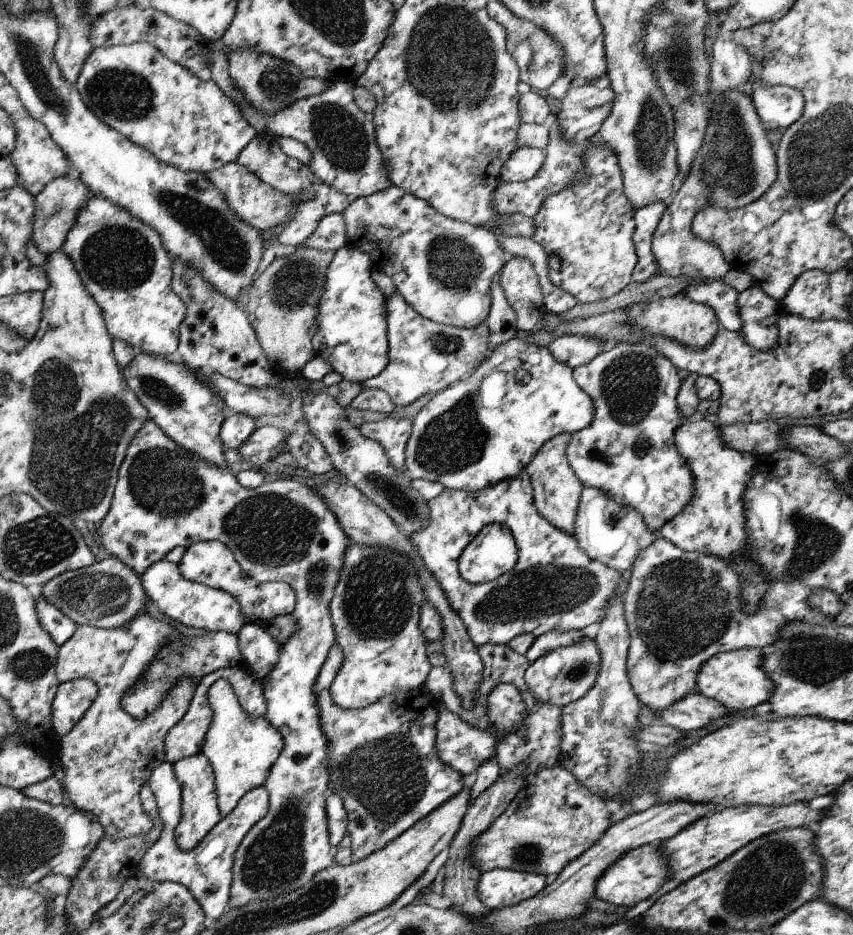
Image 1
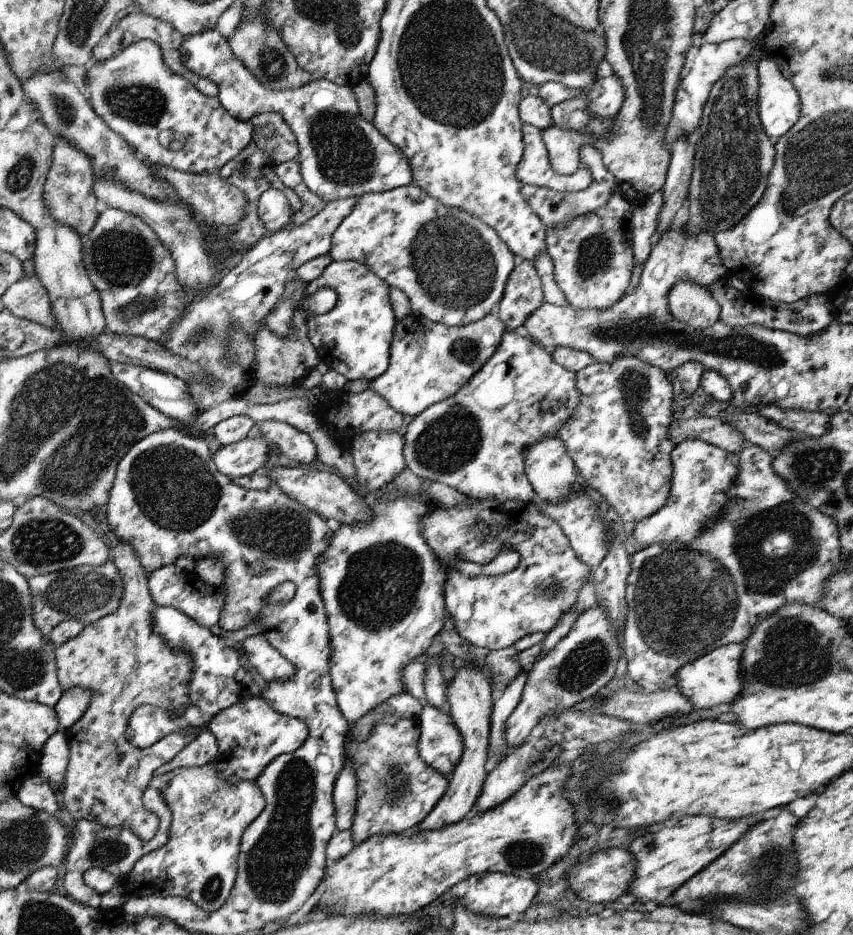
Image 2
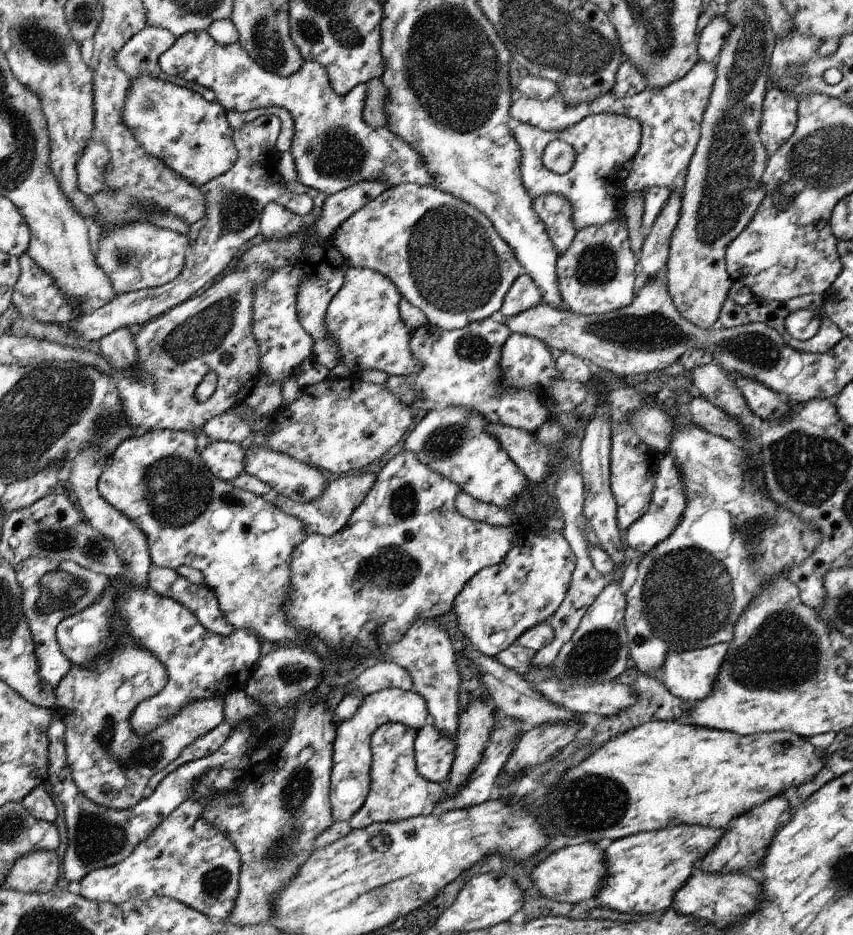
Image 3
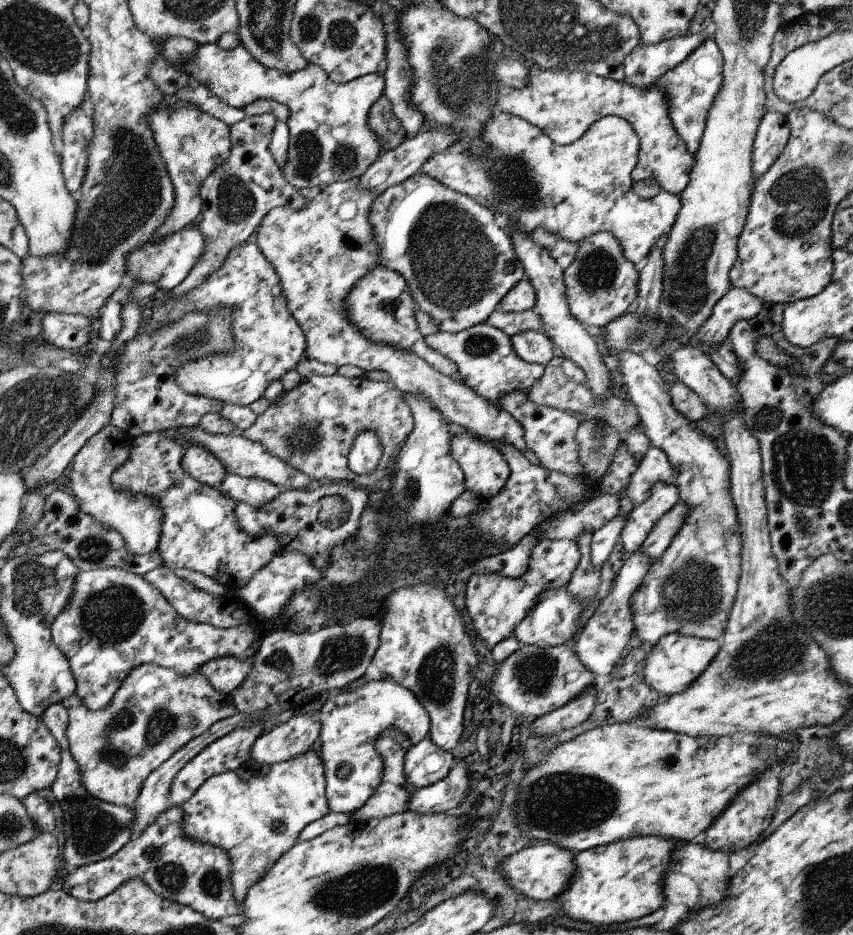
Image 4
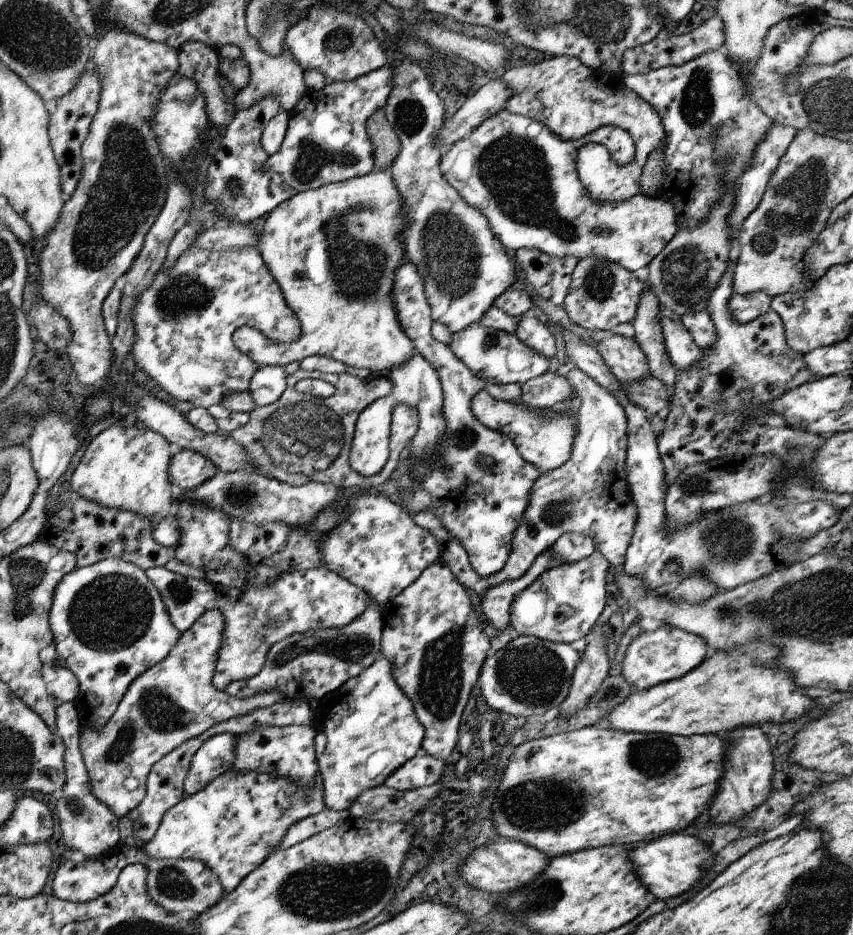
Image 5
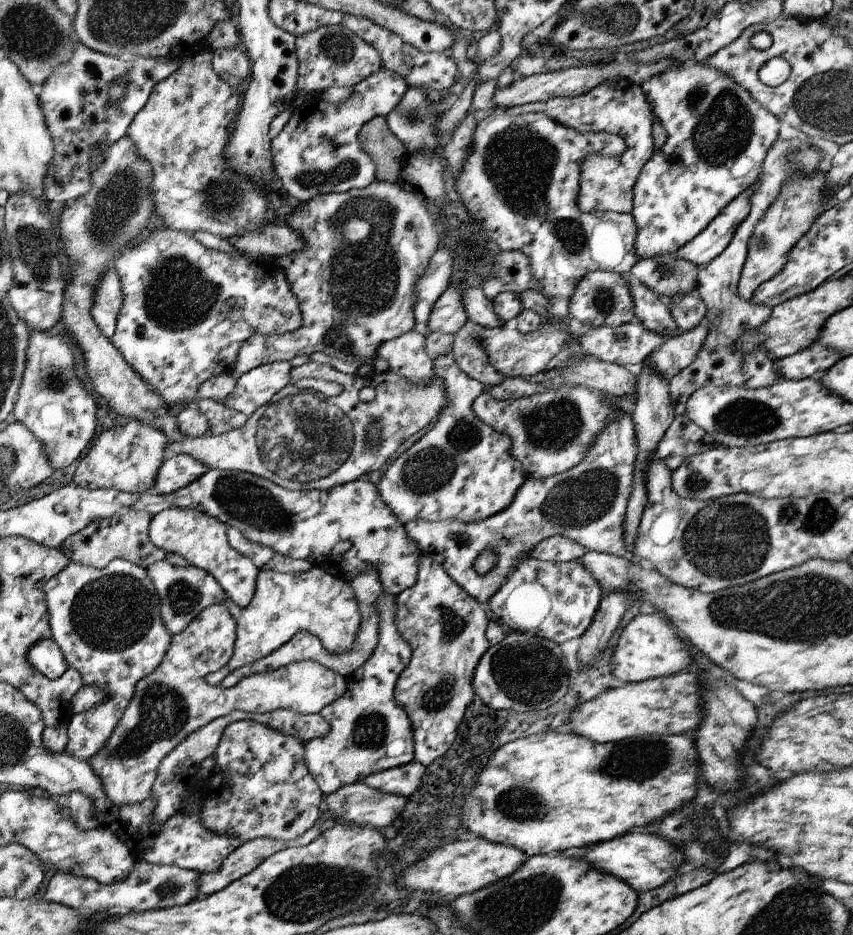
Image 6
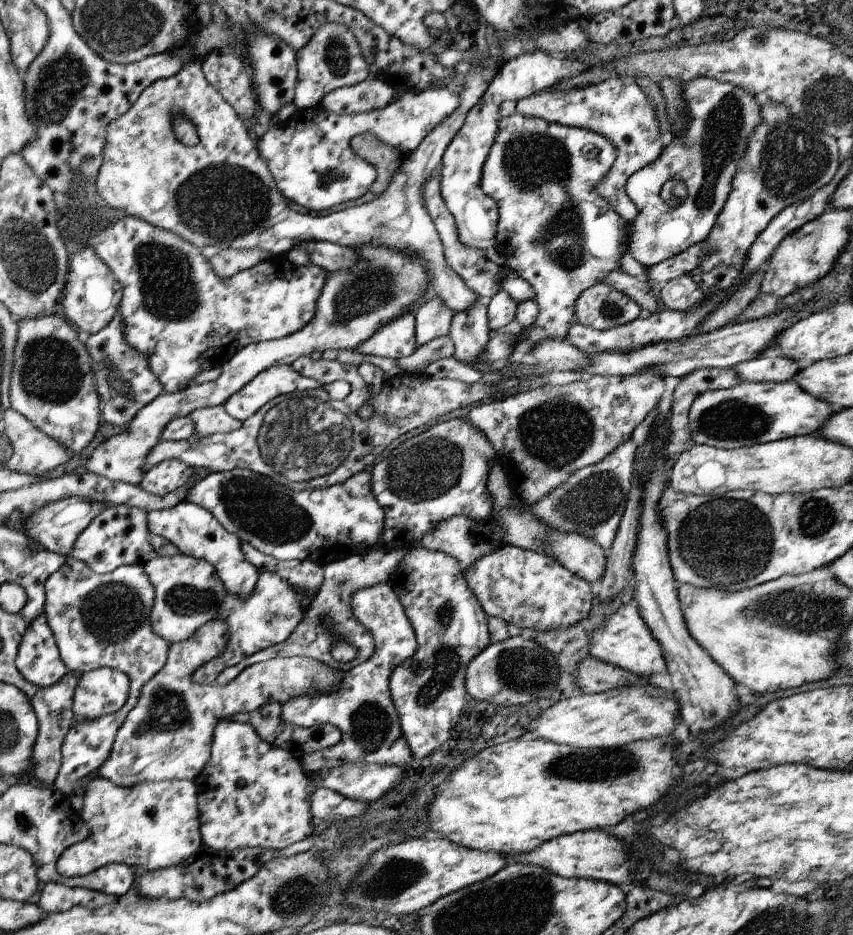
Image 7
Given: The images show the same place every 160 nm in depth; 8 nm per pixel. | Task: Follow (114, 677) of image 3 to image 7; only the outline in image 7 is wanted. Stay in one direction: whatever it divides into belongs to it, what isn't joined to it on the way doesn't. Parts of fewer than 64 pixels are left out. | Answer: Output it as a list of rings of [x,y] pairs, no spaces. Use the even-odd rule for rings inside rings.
[[[219,617],[207,621],[193,636],[185,641],[169,644],[169,654],[165,664],[155,673],[155,678],[143,687],[143,698],[139,699],[139,706],[131,710],[131,718],[123,723],[123,730],[119,730],[119,738],[114,738],[115,750],[110,750],[107,761],[95,773],[99,777],[110,780],[120,787],[130,787],[142,782],[168,781],[171,779],[187,779],[194,781],[203,770],[210,757],[210,742],[217,722],[225,720],[237,712],[251,712],[257,710],[263,703],[278,702],[280,705],[301,695],[315,695],[329,693],[342,681],[343,672],[333,670],[330,666],[309,657],[275,657],[263,662],[254,662],[246,666],[225,686],[213,682],[202,685],[193,682],[191,673],[199,665],[218,657],[225,648],[228,640],[226,622]]]

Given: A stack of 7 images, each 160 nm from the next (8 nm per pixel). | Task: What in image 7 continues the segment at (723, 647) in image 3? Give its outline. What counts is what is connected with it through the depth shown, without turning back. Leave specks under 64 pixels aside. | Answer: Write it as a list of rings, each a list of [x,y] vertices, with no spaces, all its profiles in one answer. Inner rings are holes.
[[[633,601],[621,605],[616,613],[604,619],[599,629],[592,631],[591,642],[588,643],[588,654],[601,662],[626,670],[638,676],[639,679],[647,679],[666,668],[661,647],[654,635],[650,633],[637,604]]]

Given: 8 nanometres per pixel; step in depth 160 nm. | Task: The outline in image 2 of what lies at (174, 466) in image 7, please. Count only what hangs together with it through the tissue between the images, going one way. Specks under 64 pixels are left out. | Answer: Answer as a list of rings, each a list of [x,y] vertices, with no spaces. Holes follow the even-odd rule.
[[[256,437],[220,446],[213,456],[215,467],[231,480],[258,473],[265,460],[273,454],[270,445],[263,438]]]

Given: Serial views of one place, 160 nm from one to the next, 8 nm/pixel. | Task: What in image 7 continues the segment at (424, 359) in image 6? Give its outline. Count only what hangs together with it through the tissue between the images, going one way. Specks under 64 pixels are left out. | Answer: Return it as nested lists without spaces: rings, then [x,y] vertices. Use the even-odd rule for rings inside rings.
[[[408,313],[382,326],[373,337],[362,342],[356,351],[391,360],[412,355],[418,349],[414,328],[414,315]]]

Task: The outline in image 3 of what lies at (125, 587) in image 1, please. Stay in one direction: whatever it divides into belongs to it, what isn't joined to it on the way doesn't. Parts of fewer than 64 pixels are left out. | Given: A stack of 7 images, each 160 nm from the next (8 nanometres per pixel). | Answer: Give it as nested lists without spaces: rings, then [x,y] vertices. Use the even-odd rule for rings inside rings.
[[[27,558],[27,561],[19,562],[14,567],[14,574],[17,576],[18,586],[22,590],[22,611],[26,616],[30,635],[33,636],[34,651],[37,652],[40,668],[39,678],[43,680],[43,686],[49,686],[55,690],[63,678],[67,676],[67,670],[71,670],[70,660],[58,648],[57,627],[62,623],[63,618],[78,614],[79,610],[87,609],[87,606],[98,601],[103,595],[103,590],[106,590],[107,586],[110,585],[110,580],[103,574],[96,574],[94,571],[79,567],[75,562],[55,561],[47,558]]]

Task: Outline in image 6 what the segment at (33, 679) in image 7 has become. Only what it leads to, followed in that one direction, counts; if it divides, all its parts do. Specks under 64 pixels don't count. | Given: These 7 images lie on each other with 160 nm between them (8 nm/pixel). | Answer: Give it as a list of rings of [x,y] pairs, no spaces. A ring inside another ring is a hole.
[[[39,639],[30,649],[31,654],[26,657],[31,658],[30,665],[35,670],[52,679],[62,678],[66,673],[65,657],[54,640]]]

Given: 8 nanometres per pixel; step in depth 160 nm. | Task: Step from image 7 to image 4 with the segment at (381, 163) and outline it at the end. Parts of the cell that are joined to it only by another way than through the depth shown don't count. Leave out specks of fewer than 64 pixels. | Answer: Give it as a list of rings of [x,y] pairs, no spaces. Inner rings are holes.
[[[383,94],[370,106],[366,123],[380,140],[381,152],[391,150],[404,141],[403,127],[392,113],[390,100]]]

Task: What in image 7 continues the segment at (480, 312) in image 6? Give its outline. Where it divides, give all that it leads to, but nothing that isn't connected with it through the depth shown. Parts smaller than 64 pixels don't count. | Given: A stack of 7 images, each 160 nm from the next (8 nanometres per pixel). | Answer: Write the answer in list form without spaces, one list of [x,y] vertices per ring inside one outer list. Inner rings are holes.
[[[488,56],[469,67],[464,75],[462,90],[459,92],[461,101],[454,112],[434,126],[414,151],[406,154],[402,165],[394,172],[390,185],[377,199],[325,216],[309,216],[307,211],[295,212],[287,208],[285,200],[277,192],[278,188],[275,188],[275,179],[271,178],[272,174],[269,174],[270,170],[265,166],[266,160],[259,158],[254,142],[243,127],[242,119],[219,91],[207,82],[201,61],[192,58],[182,64],[178,73],[153,81],[122,117],[110,122],[106,130],[105,156],[102,158],[102,166],[98,170],[95,182],[99,201],[107,207],[123,208],[131,216],[151,223],[151,226],[175,233],[198,249],[209,245],[219,245],[222,249],[231,247],[235,250],[260,248],[273,256],[281,256],[305,241],[316,240],[337,243],[349,248],[367,243],[404,250],[406,253],[415,251],[424,260],[430,274],[429,283],[437,298],[454,313],[464,311],[479,296],[474,290],[467,288],[462,278],[446,263],[441,241],[422,201],[422,188],[427,178],[439,173],[445,147],[461,128],[469,109],[482,98],[501,65],[499,57]],[[178,115],[194,124],[198,134],[197,144],[184,145],[175,138],[174,118]]]

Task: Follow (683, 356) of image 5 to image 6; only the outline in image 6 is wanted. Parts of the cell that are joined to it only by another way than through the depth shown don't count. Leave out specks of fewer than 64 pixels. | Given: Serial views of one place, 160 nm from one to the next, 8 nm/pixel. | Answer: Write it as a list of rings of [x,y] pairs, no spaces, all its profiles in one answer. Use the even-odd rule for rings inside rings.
[[[631,284],[630,293],[633,295],[634,315],[648,331],[661,335],[663,340],[681,334],[670,311],[663,305],[657,293],[644,284]]]

